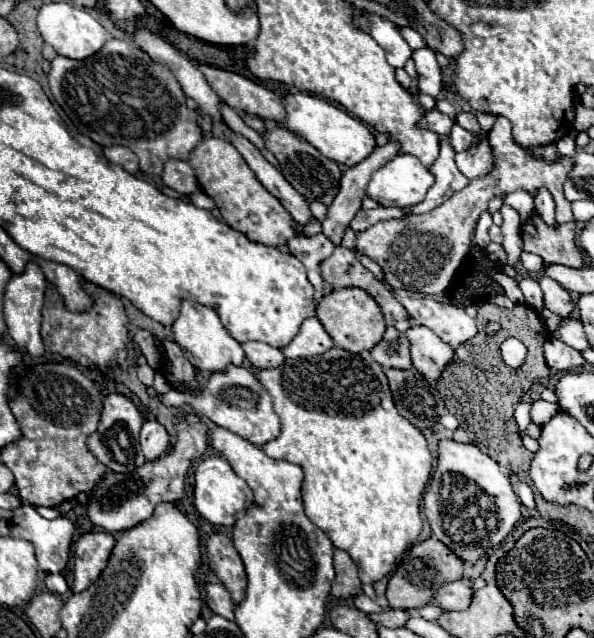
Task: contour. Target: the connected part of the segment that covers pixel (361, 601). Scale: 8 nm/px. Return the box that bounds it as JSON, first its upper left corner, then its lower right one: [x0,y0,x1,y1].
[355,594,385,614]

